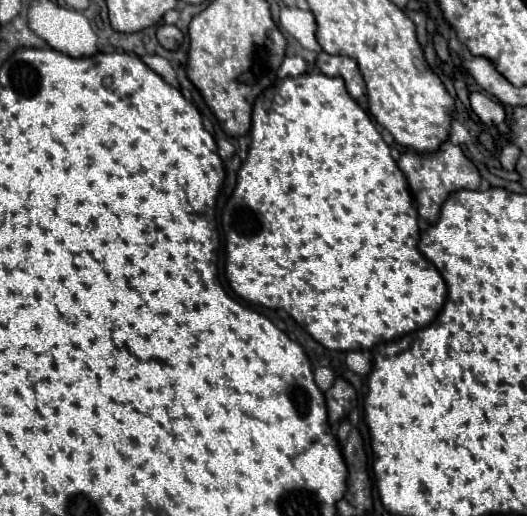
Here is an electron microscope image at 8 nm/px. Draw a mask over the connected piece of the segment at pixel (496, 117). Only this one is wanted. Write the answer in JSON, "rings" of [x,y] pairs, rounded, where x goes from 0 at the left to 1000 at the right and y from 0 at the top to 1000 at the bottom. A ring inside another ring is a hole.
{"rings":[[[892,180],[892,203],[918,242],[949,246],[960,238],[960,215],[953,200],[941,192],[930,192],[926,184],[915,184],[915,180]]]}

